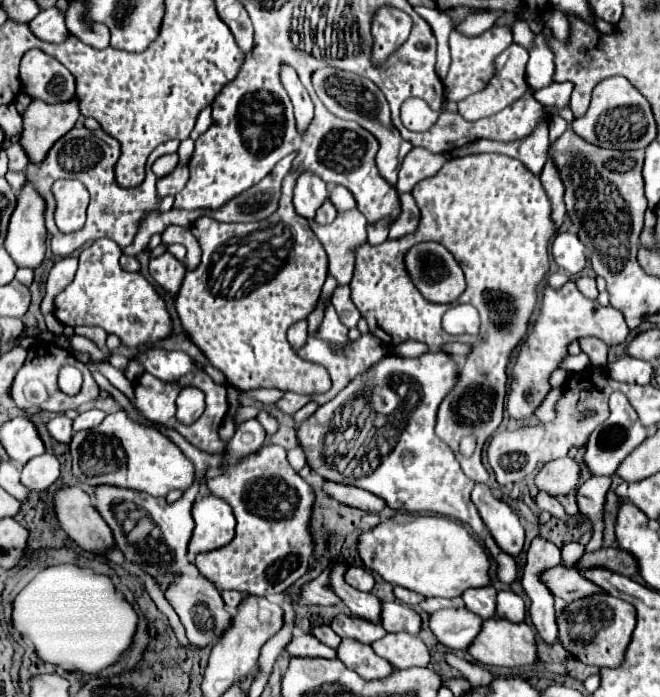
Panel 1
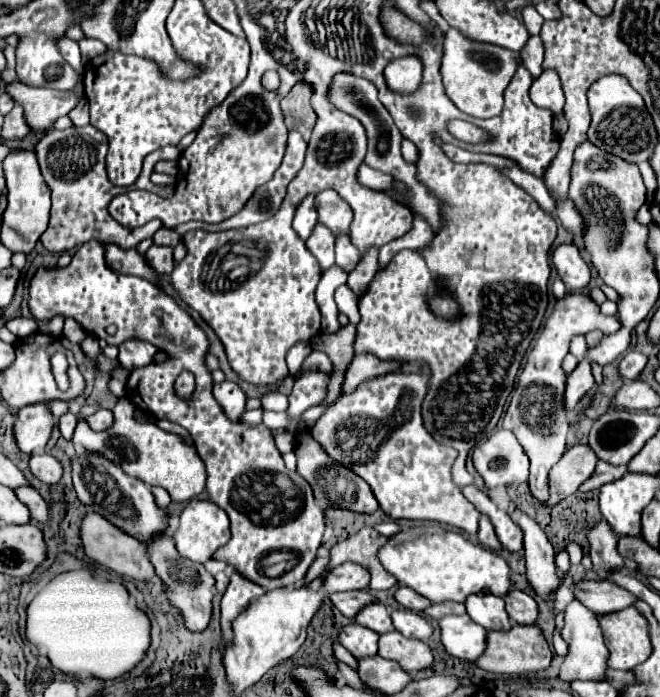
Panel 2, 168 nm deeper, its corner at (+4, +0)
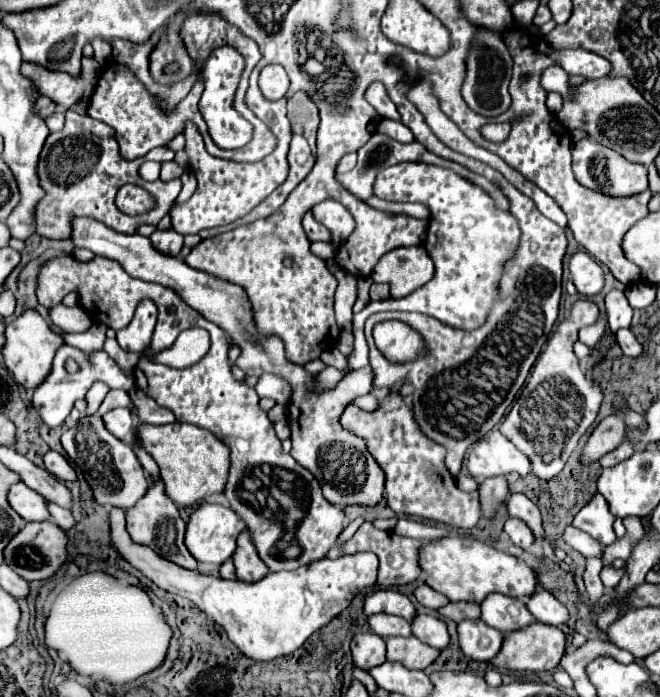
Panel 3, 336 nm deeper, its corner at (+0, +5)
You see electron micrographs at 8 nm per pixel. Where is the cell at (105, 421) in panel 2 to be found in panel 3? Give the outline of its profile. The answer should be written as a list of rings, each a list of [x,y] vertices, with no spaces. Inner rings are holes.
[[[115,408],[111,412],[107,412],[103,416],[107,430],[111,430],[111,434],[115,434],[117,438],[125,440],[127,434],[133,430],[133,420],[131,420],[131,412],[129,408]]]

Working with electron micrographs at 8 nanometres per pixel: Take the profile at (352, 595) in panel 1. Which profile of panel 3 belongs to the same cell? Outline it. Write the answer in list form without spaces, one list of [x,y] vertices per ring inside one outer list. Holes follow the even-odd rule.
[[[373,614],[369,616],[369,624],[371,630],[381,636],[381,638],[389,638],[389,636],[411,636],[411,622],[407,622],[405,618],[399,616],[391,616],[391,614]]]

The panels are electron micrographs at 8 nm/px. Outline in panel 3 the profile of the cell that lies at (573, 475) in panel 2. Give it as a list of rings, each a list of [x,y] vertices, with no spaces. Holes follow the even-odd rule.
[[[611,414],[605,420],[599,422],[599,426],[593,430],[587,446],[583,448],[583,462],[595,462],[607,452],[615,450],[621,442],[625,442],[627,424],[621,416]]]

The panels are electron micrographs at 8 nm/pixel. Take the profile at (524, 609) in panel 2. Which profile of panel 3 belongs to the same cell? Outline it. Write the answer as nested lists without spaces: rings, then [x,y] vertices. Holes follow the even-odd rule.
[[[539,588],[535,596],[527,600],[527,608],[535,616],[535,620],[549,624],[549,626],[565,626],[569,622],[569,610],[545,588]]]

